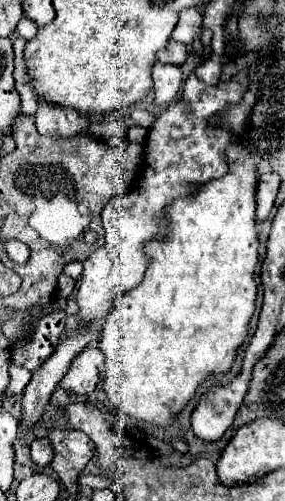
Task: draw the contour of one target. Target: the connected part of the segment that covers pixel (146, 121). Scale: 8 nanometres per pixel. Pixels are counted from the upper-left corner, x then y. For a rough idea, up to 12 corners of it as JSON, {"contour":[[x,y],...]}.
{"contour":[[133,110],[131,118],[137,126],[149,130],[157,114]]}

